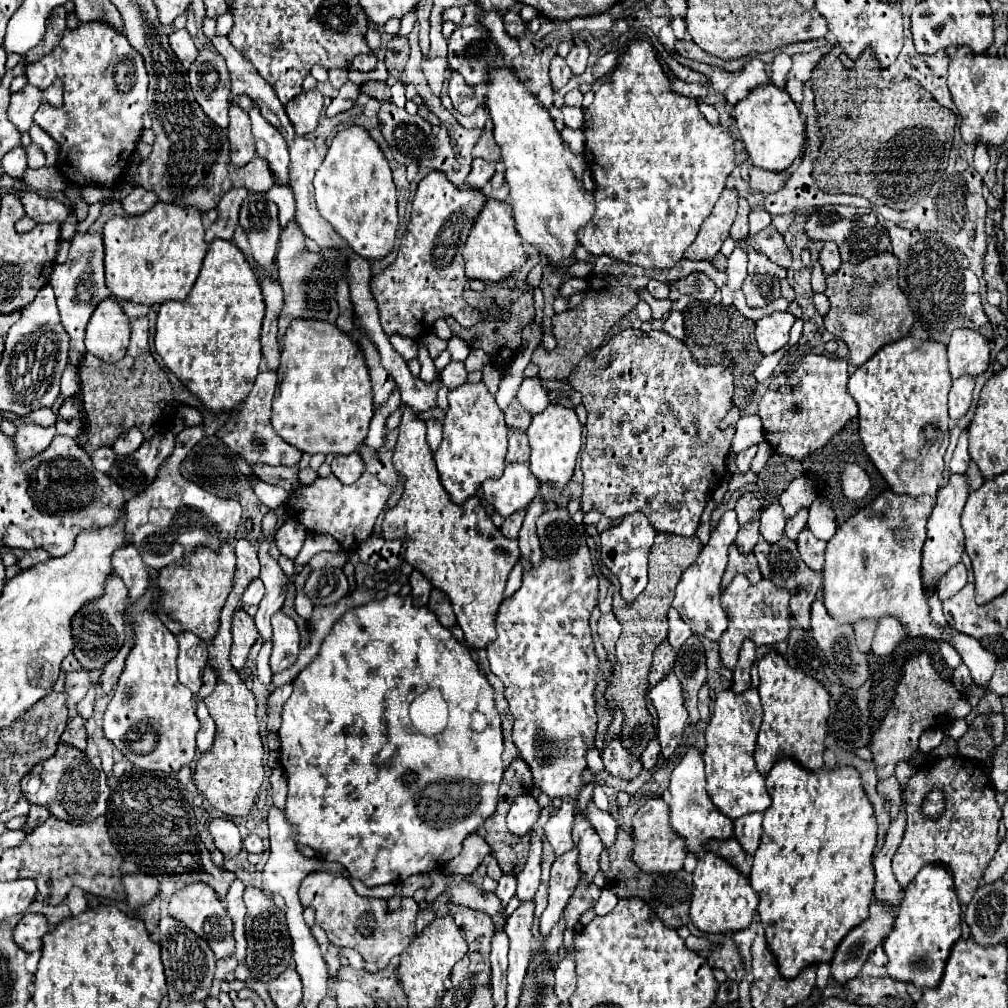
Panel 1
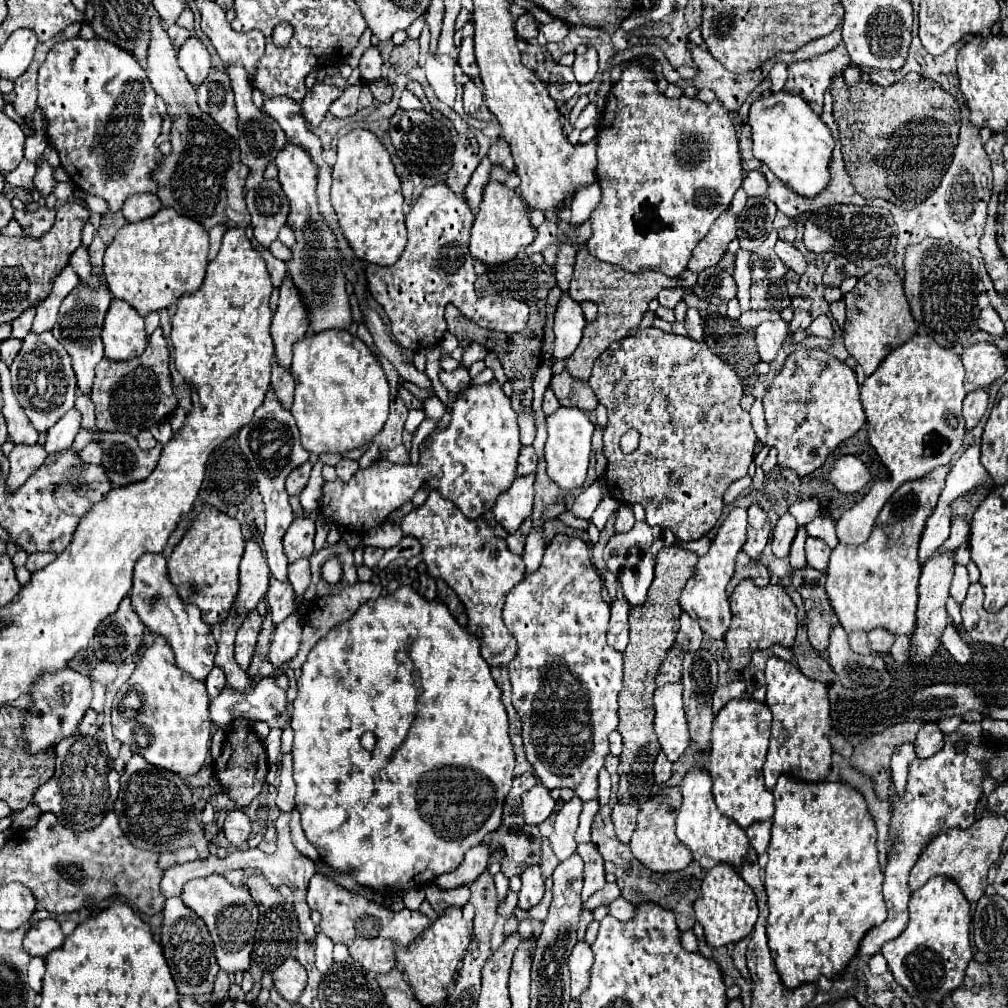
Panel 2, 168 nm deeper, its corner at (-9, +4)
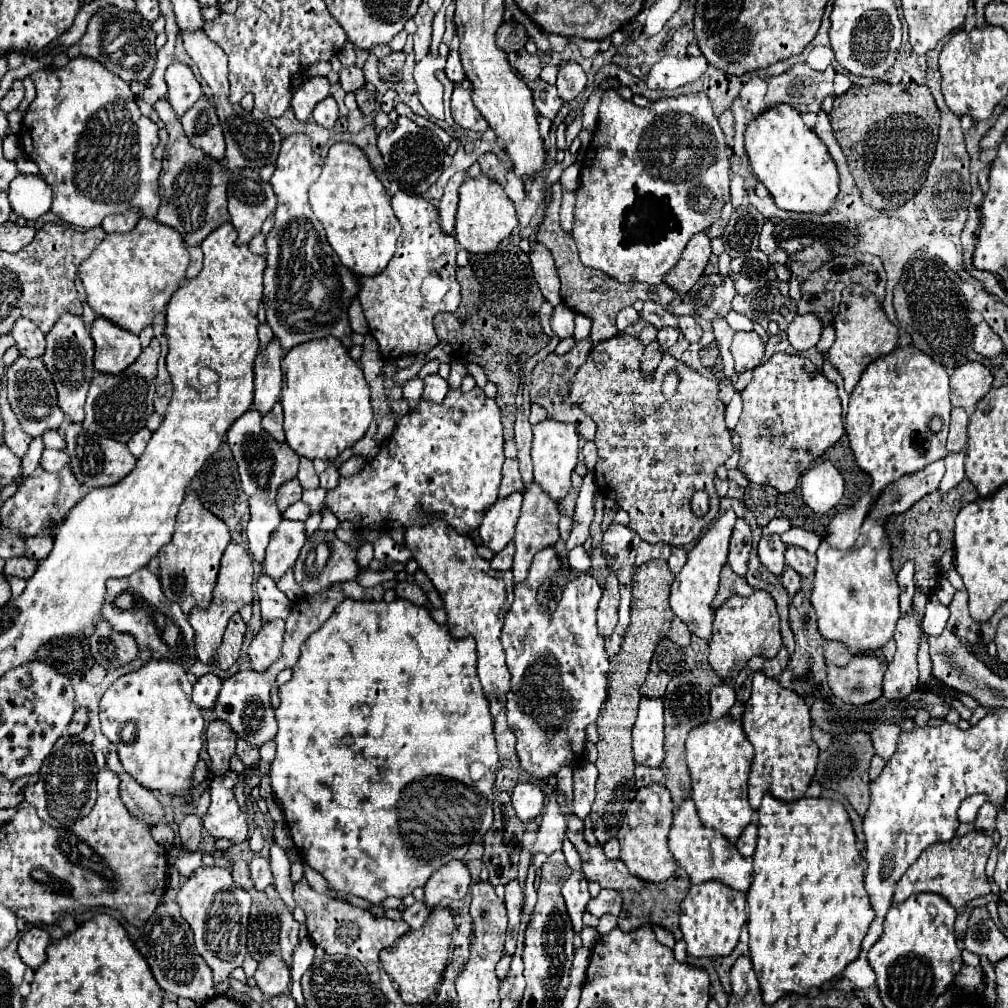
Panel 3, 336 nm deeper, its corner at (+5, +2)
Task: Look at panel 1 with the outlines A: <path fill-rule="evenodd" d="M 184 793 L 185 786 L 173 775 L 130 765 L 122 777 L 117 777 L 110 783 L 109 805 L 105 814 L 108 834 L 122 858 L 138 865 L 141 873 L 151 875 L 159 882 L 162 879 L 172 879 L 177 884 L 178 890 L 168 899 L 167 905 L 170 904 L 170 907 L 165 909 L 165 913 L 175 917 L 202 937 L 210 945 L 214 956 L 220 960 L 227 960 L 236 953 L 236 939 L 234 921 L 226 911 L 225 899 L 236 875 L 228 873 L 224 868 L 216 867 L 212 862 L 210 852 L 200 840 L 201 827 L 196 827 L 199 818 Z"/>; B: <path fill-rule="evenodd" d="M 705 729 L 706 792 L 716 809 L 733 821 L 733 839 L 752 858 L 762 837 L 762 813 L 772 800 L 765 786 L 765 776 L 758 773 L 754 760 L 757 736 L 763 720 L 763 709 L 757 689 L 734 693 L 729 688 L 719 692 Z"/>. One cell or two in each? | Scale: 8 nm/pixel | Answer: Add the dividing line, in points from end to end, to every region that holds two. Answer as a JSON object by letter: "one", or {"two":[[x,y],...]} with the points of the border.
{"A":{"two":[[178,887],[191,882],[203,881],[224,902]]},"B":{"two":[[761,813],[756,811],[748,812],[733,821]]}}

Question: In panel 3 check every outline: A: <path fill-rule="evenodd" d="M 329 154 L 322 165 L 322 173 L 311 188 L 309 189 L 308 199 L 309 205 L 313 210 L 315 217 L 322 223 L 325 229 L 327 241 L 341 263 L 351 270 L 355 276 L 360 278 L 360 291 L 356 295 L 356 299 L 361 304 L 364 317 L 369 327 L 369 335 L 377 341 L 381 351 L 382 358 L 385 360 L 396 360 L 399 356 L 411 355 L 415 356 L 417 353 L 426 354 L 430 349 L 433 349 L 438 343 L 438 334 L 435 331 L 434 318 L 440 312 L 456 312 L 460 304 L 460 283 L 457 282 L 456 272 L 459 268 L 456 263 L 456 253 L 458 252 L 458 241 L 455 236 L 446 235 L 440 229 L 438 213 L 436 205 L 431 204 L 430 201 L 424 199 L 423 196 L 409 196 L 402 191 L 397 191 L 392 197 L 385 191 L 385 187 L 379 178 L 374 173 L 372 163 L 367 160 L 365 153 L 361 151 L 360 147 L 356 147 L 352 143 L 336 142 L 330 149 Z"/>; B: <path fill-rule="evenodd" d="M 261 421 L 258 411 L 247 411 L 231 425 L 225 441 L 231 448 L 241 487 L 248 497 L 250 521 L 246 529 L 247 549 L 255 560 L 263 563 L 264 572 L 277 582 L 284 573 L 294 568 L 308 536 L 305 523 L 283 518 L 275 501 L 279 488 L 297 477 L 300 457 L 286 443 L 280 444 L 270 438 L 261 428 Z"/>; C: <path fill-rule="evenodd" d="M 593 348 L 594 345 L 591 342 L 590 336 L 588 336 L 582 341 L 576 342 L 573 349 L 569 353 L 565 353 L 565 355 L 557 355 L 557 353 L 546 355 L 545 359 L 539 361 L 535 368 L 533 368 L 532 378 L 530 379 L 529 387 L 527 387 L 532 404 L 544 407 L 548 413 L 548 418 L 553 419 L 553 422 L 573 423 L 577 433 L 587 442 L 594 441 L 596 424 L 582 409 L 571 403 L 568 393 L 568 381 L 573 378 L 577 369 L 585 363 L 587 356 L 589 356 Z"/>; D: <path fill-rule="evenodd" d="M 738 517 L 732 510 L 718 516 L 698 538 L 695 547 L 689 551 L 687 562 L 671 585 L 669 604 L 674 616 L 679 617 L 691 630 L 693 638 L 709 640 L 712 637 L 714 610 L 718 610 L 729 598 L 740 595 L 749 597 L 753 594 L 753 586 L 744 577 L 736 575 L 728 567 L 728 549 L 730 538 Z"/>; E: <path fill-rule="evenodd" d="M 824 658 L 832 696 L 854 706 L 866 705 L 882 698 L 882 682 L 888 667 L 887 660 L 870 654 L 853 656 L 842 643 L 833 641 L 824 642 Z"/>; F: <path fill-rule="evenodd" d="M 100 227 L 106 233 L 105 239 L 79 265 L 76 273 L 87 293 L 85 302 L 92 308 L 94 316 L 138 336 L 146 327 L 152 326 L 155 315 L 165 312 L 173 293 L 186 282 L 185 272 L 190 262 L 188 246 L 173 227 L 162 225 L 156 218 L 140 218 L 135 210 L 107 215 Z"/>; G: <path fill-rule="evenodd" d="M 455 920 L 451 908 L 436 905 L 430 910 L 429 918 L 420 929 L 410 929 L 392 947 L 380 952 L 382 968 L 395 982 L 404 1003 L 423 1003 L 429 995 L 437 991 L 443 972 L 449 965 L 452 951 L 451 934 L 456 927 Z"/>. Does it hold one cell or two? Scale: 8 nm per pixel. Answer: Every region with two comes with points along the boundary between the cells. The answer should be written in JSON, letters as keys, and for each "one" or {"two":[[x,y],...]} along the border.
{"A":{"two":[[390,196],[390,207],[401,228],[395,243],[395,252],[380,273],[359,277]]},"B":{"two":[[283,518],[269,537],[263,562]]},"C":"one","D":{"two":[[726,563],[719,573],[718,590],[710,603],[710,607],[713,610]]},"E":{"two":[[853,656],[844,666],[827,665]]},"F":{"two":[[139,217],[132,229],[126,232],[110,232],[106,234]]},"G":"one"}

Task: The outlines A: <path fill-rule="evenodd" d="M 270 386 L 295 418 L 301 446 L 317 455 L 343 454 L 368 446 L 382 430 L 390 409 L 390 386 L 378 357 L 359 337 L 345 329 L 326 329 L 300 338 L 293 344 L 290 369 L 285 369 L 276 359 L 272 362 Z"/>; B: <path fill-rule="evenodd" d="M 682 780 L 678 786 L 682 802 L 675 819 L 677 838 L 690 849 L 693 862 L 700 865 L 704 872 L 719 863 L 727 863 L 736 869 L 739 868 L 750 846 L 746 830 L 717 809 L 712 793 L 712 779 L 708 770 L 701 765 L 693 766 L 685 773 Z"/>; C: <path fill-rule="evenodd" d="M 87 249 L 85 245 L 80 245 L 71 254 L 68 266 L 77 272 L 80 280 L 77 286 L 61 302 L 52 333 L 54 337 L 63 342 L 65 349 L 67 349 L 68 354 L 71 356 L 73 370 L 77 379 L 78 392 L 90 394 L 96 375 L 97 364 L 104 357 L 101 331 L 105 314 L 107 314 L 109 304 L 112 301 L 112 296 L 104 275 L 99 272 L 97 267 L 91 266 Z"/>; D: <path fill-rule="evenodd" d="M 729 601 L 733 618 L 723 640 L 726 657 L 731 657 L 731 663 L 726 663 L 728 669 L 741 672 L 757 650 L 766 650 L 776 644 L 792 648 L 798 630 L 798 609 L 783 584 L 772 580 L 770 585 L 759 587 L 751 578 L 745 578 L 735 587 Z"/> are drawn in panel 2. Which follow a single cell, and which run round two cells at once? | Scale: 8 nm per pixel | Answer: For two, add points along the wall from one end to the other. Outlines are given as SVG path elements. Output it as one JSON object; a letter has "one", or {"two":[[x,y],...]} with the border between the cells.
{"A":{"two":[[290,369],[295,384],[290,409]]},"B":"one","C":{"two":[[92,267],[91,273],[99,279],[97,284],[94,285],[80,280]]},"D":"one"}

